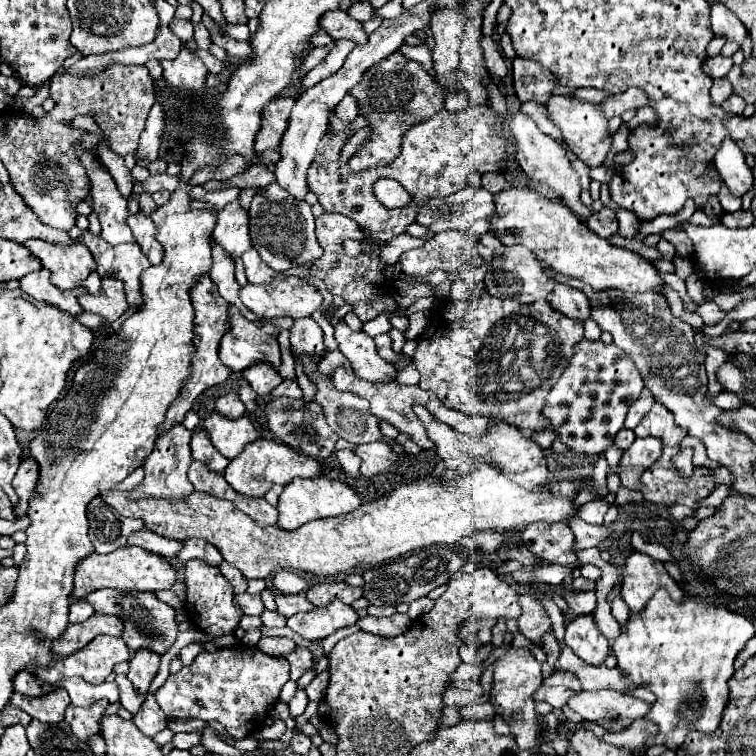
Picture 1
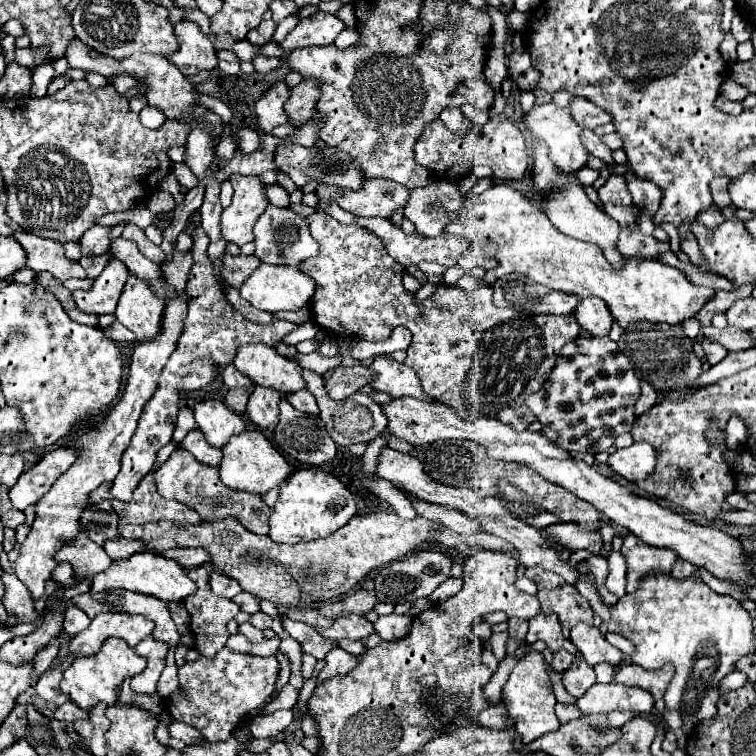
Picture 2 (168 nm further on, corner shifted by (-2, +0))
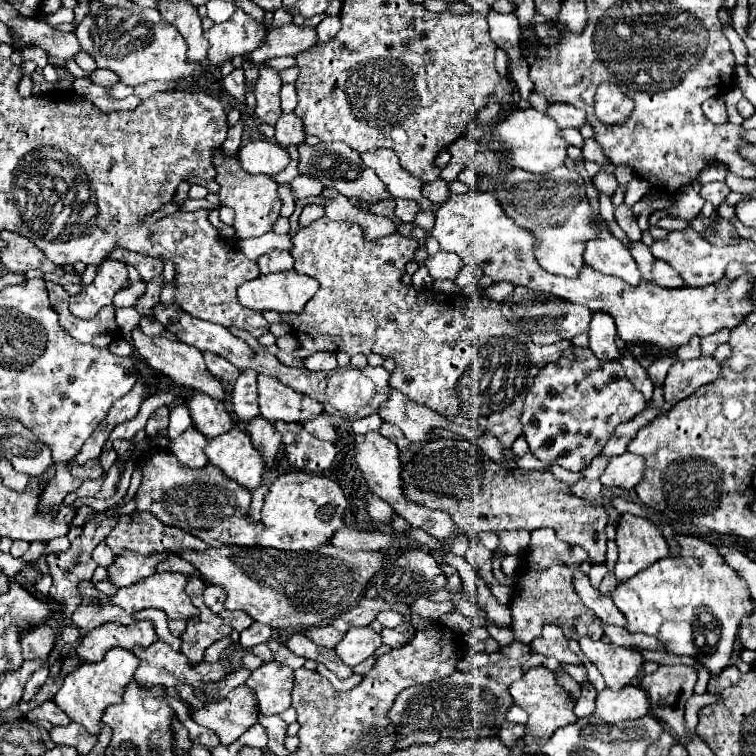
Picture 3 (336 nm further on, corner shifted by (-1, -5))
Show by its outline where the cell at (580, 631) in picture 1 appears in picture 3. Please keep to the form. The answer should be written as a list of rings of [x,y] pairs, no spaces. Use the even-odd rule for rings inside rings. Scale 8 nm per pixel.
[[[582,638],[580,648],[586,660],[590,660],[602,672],[606,686],[614,692],[628,686],[642,672],[644,656],[636,650],[626,650],[616,644],[592,642],[592,638]]]

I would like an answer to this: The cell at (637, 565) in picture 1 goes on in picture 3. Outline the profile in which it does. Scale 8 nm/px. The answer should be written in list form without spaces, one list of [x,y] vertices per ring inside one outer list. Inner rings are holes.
[[[622,514],[616,526],[616,544],[618,544],[618,562],[616,562],[616,580],[626,582],[640,570],[668,556],[668,544],[658,526],[650,518]]]

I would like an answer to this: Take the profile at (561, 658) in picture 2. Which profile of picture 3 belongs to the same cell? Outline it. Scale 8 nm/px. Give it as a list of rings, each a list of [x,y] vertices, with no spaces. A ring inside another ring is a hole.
[[[556,674],[558,676],[558,682],[572,694],[572,698],[576,700],[578,696],[580,696],[580,688],[578,688],[578,682],[572,678],[572,676],[568,676],[568,674]]]

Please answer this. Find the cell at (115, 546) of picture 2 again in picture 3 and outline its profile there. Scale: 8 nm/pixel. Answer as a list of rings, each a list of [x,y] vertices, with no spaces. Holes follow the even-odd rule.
[[[102,542],[102,544],[98,544],[98,546],[94,548],[92,558],[94,558],[94,562],[96,562],[98,566],[104,566],[104,568],[114,562],[114,554],[112,554],[112,550],[108,548],[106,542]]]

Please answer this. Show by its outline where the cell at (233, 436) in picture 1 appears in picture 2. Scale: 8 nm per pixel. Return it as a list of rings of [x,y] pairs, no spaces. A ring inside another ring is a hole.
[[[207,399],[197,403],[193,413],[197,427],[203,431],[205,439],[217,449],[223,449],[233,435],[243,433],[247,427],[243,417],[229,411],[219,399]]]

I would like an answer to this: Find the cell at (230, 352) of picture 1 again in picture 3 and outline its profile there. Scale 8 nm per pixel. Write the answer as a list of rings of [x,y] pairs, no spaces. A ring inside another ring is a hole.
[[[258,376],[258,402],[260,414],[268,422],[294,422],[306,424],[324,412],[324,406],[312,398],[304,398],[304,394],[296,394],[296,390],[284,386],[278,378]]]

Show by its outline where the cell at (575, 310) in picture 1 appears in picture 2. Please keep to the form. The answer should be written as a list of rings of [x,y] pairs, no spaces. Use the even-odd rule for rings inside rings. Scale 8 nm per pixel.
[[[585,297],[579,301],[577,309],[575,309],[575,319],[579,321],[579,325],[583,329],[587,329],[589,333],[603,337],[609,333],[613,317],[605,305],[605,301],[601,301],[599,297]]]

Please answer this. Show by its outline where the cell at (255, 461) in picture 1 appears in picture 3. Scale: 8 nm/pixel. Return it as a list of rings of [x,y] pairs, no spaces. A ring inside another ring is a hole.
[[[238,426],[208,440],[206,456],[228,478],[240,482],[240,486],[254,490],[262,484],[264,464],[260,452],[252,446],[248,434]]]

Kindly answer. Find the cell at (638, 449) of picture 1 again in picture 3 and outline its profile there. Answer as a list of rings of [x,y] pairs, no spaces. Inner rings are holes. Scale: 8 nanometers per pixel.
[[[624,452],[622,456],[610,458],[600,482],[610,488],[634,488],[644,474],[644,460],[636,454]]]

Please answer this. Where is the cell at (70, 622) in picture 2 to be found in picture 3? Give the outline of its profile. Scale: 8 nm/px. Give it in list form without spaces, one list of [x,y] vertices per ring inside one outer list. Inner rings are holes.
[[[64,626],[60,636],[62,636],[62,640],[64,640],[66,644],[76,644],[76,642],[82,638],[82,632],[80,632],[80,628],[76,628],[76,626]]]

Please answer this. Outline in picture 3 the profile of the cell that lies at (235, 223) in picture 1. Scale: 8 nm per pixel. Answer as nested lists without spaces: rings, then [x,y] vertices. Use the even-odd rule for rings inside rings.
[[[216,148],[212,154],[212,164],[216,168],[216,182],[220,184],[220,204],[228,206],[236,212],[234,228],[238,238],[252,238],[252,236],[262,236],[272,230],[274,222],[280,216],[282,200],[278,198],[278,184],[272,176],[266,174],[248,174],[240,168],[240,160],[236,154],[224,154],[222,148]]]

